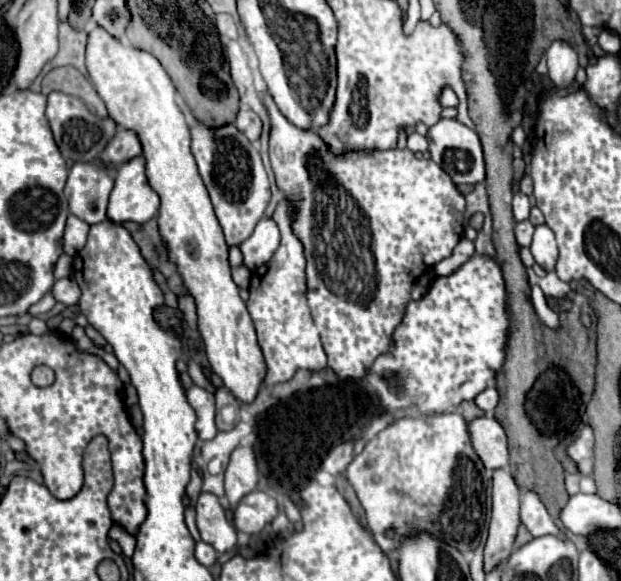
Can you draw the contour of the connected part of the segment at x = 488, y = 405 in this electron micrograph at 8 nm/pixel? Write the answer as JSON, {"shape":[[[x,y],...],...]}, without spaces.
{"shape":[[[489,385],[485,391],[481,391],[481,393],[475,397],[475,403],[477,403],[477,407],[483,409],[485,413],[493,413],[493,409],[495,409],[495,405],[497,405],[497,399],[499,399],[497,389],[495,389],[493,385]]]}

